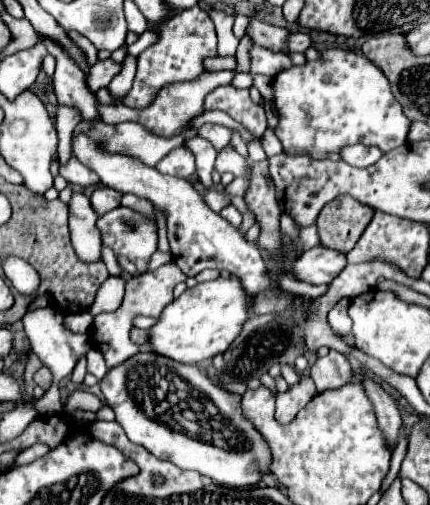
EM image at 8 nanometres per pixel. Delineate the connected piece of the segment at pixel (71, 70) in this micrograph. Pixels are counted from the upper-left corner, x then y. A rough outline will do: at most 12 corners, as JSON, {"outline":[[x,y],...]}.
{"outline":[[38,35],[56,59],[52,79],[58,103],[78,107],[98,117],[96,97],[82,69],[56,41]]}

